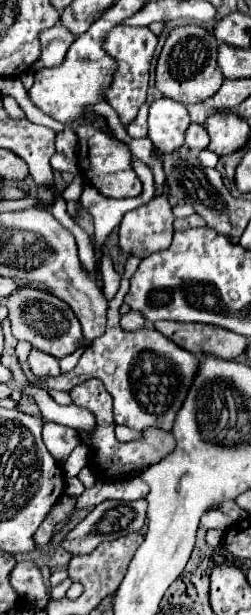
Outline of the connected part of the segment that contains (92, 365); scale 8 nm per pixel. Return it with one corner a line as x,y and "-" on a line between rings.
130,255
124,265
124,275
118,293
114,299
108,301
108,321
104,335
96,337
82,353
78,365
58,377
44,379
52,389
70,393
72,387
80,385
82,379
100,379
110,395
114,397
114,419
118,425
132,427
136,431
144,431
148,427
158,427
164,431
172,431
172,423
176,417
176,411
180,411
188,389
194,383
196,367
200,367
200,359
186,349
178,347
170,339
166,339
162,333
154,331
152,327
142,327
136,331
122,331
120,327
120,305
128,293
130,277
136,273
140,265
140,257

